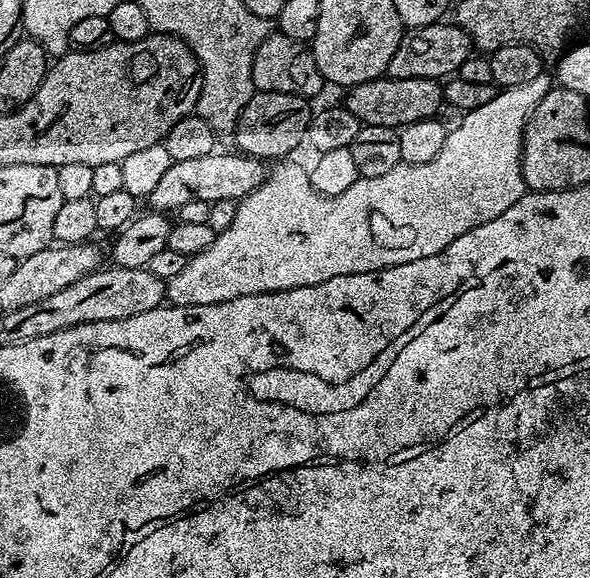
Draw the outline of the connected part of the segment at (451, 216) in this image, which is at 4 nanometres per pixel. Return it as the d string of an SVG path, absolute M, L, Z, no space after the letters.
M544 73L533 77L533 81L526 85L496 90L493 101L462 112L460 119L463 120L448 130L445 145L433 161L425 165L401 162L381 177L360 177L345 189L345 193L317 193L306 166L287 163L291 161L276 162L263 184L236 202L231 227L218 232L209 249L190 256L185 269L181 269L177 277L166 280L166 302L172 307L213 305L246 295L264 295L266 291L288 291L317 285L321 281L329 281L329 277L380 271L441 253L441 249L457 241L461 233L477 229L477 225L485 225L485 221L493 221L493 217L501 217L513 201L521 201L527 191L521 173L525 125L541 97L545 97L552 86L552 76Z

